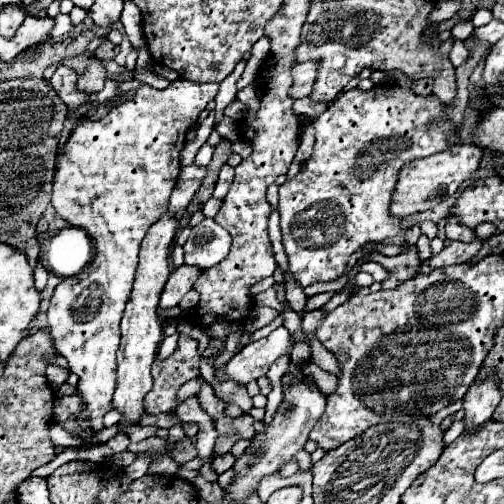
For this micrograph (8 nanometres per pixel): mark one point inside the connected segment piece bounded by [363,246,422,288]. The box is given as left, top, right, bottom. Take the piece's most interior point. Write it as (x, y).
(404, 266)

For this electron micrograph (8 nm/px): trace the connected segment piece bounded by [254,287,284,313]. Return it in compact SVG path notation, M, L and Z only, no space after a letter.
M270 287L254 297L254 303L258 306L266 306L282 313L284 310L283 304L278 300L274 287Z

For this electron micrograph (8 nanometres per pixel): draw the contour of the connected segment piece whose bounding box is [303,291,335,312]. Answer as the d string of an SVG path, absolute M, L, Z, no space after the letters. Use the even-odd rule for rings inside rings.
M324 292L310 297L307 300L306 306L304 307L304 312L312 311L314 309L322 308L335 294L335 292Z

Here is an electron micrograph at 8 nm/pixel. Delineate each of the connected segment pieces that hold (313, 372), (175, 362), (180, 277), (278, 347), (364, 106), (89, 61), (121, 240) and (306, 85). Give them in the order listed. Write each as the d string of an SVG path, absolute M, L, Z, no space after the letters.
M312 361L307 362L304 366L301 366L300 369L304 375L312 376L323 394L328 395L336 391L338 378L335 375L322 370Z
M180 334L178 348L172 354L172 358L166 360L154 360L152 364L152 378L154 388L144 398L144 408L148 414L168 414L174 412L178 406L176 394L178 388L200 376L200 352L198 352L198 340Z
M184 264L184 266L176 268L170 274L170 280L166 282L166 288L162 292L160 308L174 308L174 306L178 306L182 296L192 290L192 286L194 286L194 282L198 280L200 274L202 274L202 270L196 268L196 266L186 266Z
M284 326L276 328L270 332L266 338L256 340L242 348L228 364L226 364L226 374L240 386L246 386L252 380L258 380L264 376L270 366L284 354L292 352L290 344L290 334Z
M380 84L368 92L354 88L340 94L338 100L332 102L318 120L314 120L314 128L316 144L312 156L302 164L304 170L280 186L280 226L284 250L290 260L290 272L302 288L314 282L338 280L356 248L366 242L390 240L400 232L400 218L392 218L388 212L398 170L416 158L432 156L448 148L448 132L454 132L454 126L446 118L436 96L418 96L396 84Z
M74 56L74 58L64 58L57 64L52 64L44 70L43 77L50 80L56 68L60 65L76 68L80 72L80 80L78 80L78 88L82 92L100 92L104 88L106 82L106 68L104 64L96 58L96 56Z
M178 78L166 90L142 86L136 90L136 98L126 102L120 102L120 96L114 96L109 102L118 100L118 106L114 106L102 120L80 122L60 150L58 170L54 174L52 206L72 226L86 230L98 250L94 262L84 268L84 272L72 280L62 280L56 286L48 308L48 326L54 348L68 360L70 370L78 376L76 388L84 404L84 412L80 414L80 420L84 422L80 422L80 430L102 430L102 416L112 410L112 394L116 388L116 350L120 344L118 324L132 290L134 272L138 266L138 248L146 230L154 224L154 220L160 218L160 212L164 212L170 192L176 186L186 132L194 126L208 102L214 100L216 92L216 82L198 84Z
M304 62L296 64L294 68L294 86L292 86L292 96L294 98L304 98L312 94L312 86L318 76L318 66L316 62Z

